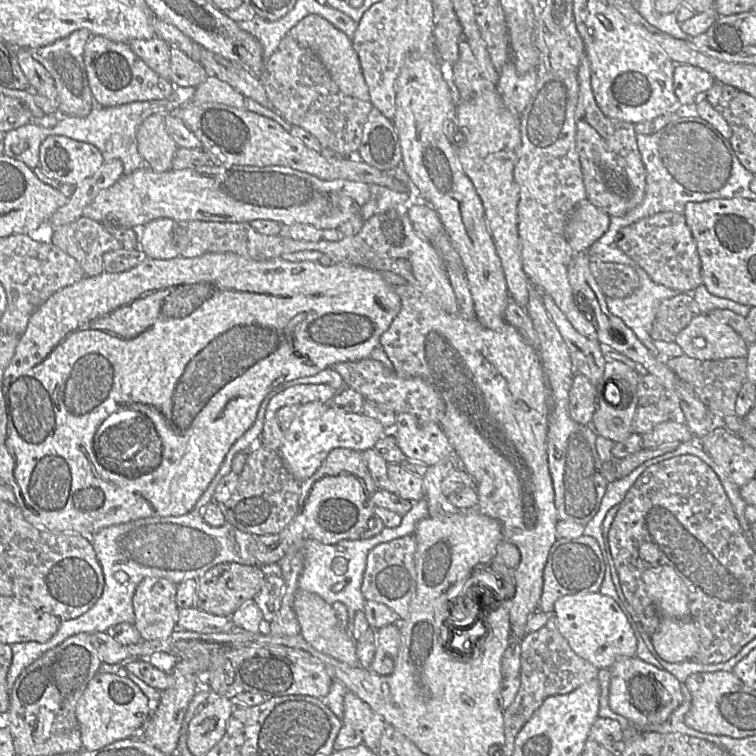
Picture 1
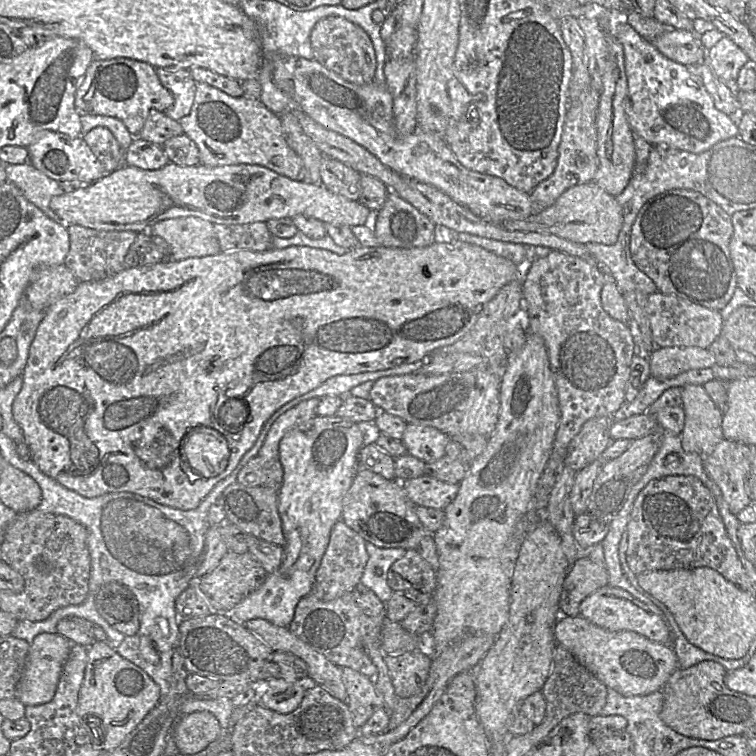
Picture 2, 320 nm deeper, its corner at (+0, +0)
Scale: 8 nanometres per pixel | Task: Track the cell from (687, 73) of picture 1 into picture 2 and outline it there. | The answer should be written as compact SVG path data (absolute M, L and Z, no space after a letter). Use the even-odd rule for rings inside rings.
M724 37L706 52L705 62L720 80L734 88L739 71L750 61L741 48Z

